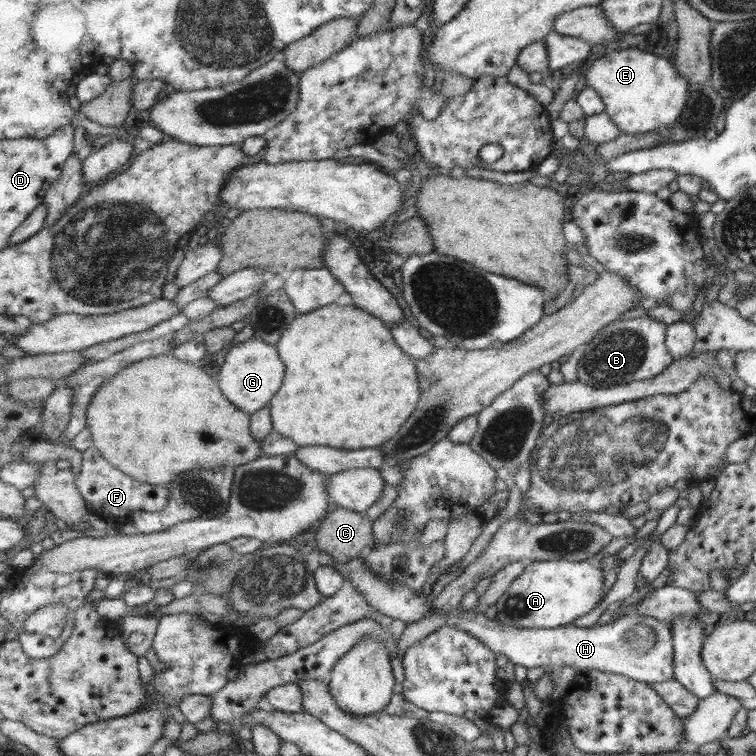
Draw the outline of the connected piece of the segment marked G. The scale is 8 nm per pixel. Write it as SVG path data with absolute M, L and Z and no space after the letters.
M252 337L239 339L226 354L216 377L226 397L241 411L253 415L268 408L273 397L281 390L285 380L285 362L277 350L277 346Z

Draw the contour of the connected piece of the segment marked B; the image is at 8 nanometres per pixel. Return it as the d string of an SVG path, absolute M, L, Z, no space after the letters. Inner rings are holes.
M647 315L602 326L584 346L583 354L576 363L576 380L604 389L609 384L639 381L663 372L674 360L665 348L665 329L665 324Z

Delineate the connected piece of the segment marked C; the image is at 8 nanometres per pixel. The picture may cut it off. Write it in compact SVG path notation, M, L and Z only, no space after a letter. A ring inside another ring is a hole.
M338 506L320 521L314 541L335 562L351 563L365 546L375 544L374 522L365 513Z

